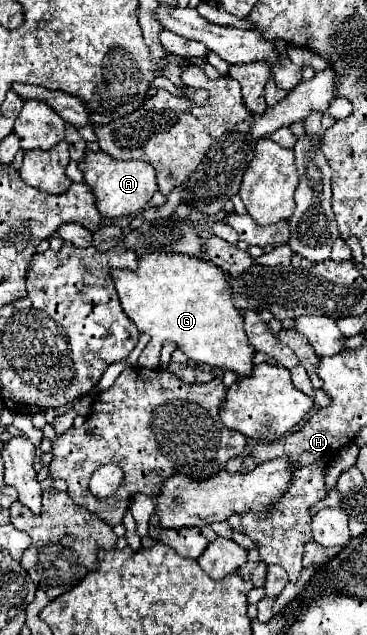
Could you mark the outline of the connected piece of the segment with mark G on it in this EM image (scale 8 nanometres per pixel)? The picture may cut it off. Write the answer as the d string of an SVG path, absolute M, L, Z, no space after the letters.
M153 252L149 256L139 258L137 270L111 270L111 274L115 280L115 288L117 288L123 312L135 322L135 326L141 334L151 336L147 348L139 356L141 366L157 368L159 366L159 350L161 350L163 342L171 340L195 364L207 364L211 368L233 370L239 376L251 374L251 370L253 370L251 358L253 358L255 350L249 346L249 340L243 332L243 316L231 302L231 286L229 286L227 276L221 268L217 268L215 264L211 264L207 260L191 258L185 254Z

